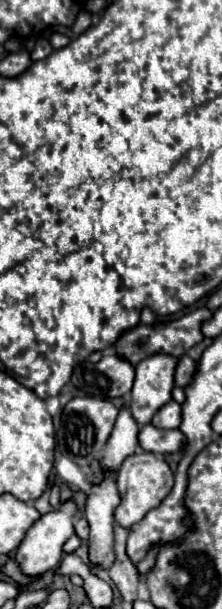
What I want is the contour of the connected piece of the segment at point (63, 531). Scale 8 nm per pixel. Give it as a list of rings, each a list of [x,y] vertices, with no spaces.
[[[68,499],[68,501],[60,503],[58,509],[40,515],[40,519],[28,529],[26,537],[22,539],[22,543],[20,543],[18,551],[16,551],[16,561],[22,565],[24,573],[28,573],[28,575],[42,575],[42,573],[58,567],[58,563],[62,559],[62,553],[64,553],[62,547],[74,535],[72,517],[76,515],[76,511],[78,511],[78,507],[74,503],[74,499]]]

